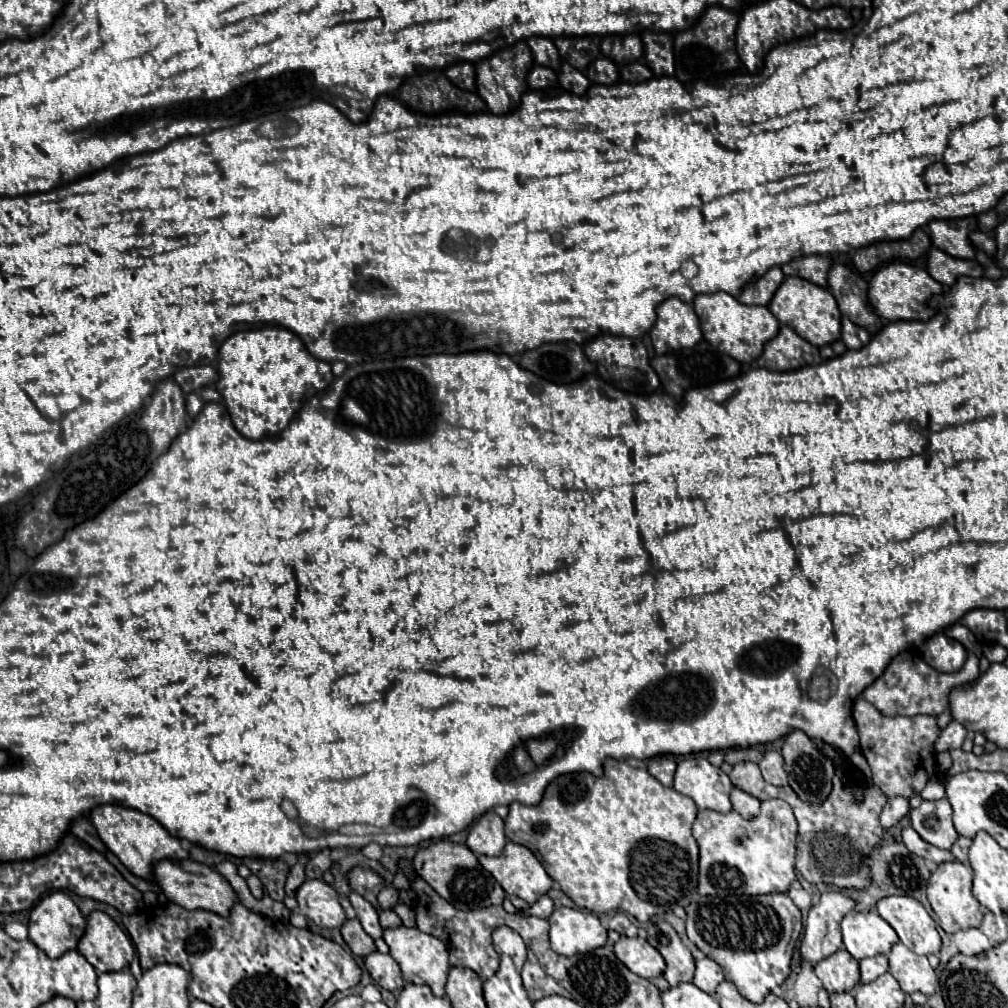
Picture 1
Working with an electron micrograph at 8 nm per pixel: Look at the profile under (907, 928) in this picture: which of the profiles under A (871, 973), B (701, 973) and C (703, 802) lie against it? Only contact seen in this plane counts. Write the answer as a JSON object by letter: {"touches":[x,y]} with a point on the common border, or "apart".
{"A":"apart","B":"apart","C":"apart"}

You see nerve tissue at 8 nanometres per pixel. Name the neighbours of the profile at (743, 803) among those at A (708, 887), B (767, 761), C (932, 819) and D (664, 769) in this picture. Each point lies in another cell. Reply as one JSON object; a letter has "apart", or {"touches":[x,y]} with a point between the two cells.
{"A":{"touches":[747,818]},"B":"apart","C":"apart","D":"apart"}

